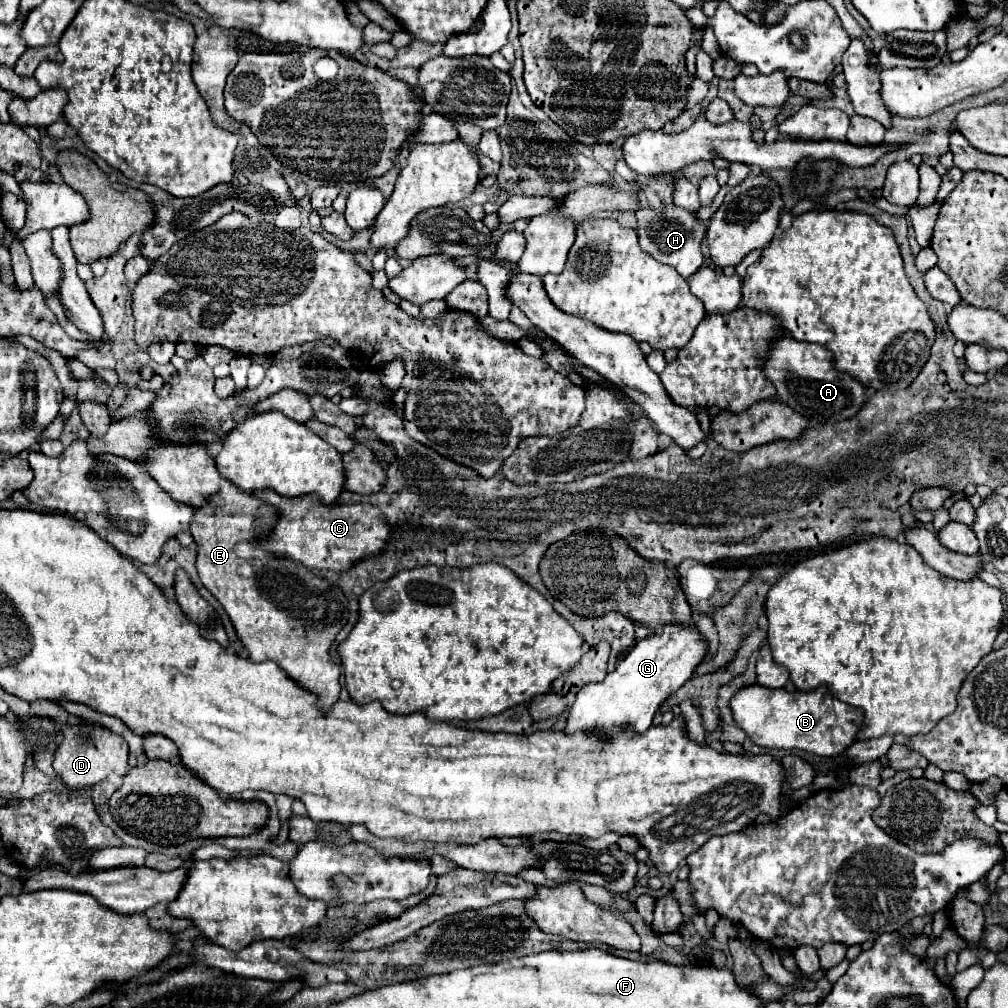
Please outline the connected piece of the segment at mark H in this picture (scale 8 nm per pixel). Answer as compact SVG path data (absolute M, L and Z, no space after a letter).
M662 204L660 212L656 212L650 206L640 208L640 212L636 212L636 218L638 218L636 234L640 240L640 248L648 252L654 260L676 268L682 278L690 278L704 264L700 244L702 244L706 226L702 220L698 220L694 212L684 212L684 208L676 204Z

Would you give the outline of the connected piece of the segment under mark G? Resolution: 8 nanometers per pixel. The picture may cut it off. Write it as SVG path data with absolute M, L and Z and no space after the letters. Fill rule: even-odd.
M670 624L668 628L660 630L662 632L640 640L616 666L616 670L606 674L602 682L588 684L578 692L564 732L598 730L616 734L630 724L638 734L642 734L650 728L658 706L694 674L696 666L706 658L708 652L708 640L696 626L680 628L680 624Z

